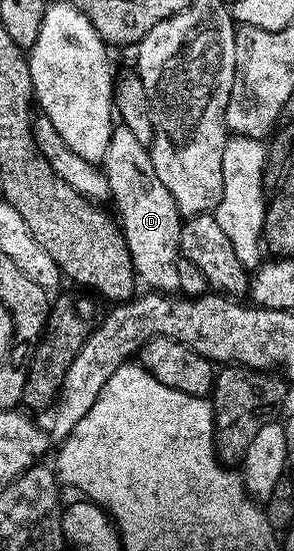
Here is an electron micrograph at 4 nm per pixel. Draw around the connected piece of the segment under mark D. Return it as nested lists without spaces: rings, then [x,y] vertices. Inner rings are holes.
[[[123,126],[114,127],[111,142],[105,151],[103,171],[109,180],[109,195],[117,203],[121,233],[125,235],[127,250],[133,259],[134,273],[146,289],[176,293],[179,289],[178,259],[181,256],[181,225],[183,217],[177,211],[175,198],[159,182],[155,166],[149,157],[146,144],[139,142],[131,130]]]

